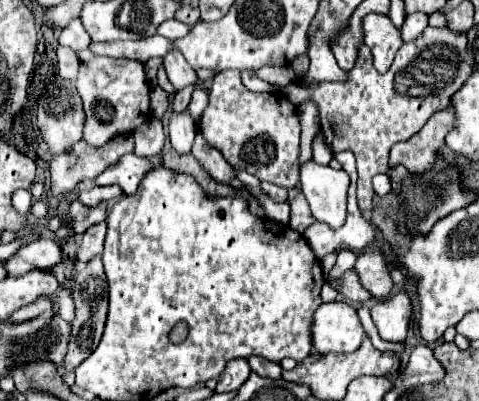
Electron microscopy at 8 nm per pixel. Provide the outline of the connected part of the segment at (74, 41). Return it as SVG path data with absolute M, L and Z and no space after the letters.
M72 20L60 34L60 40L58 40L62 46L68 46L72 50L86 50L90 44L92 44L92 38L88 36L88 32L84 30L82 22L80 20Z

